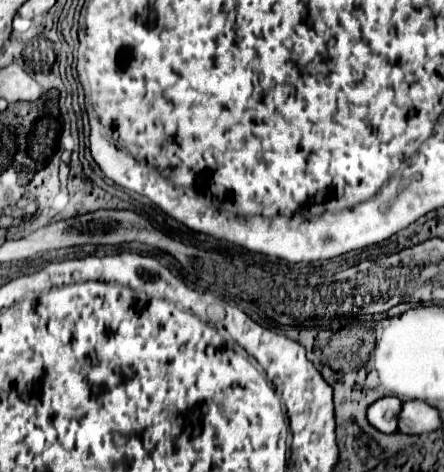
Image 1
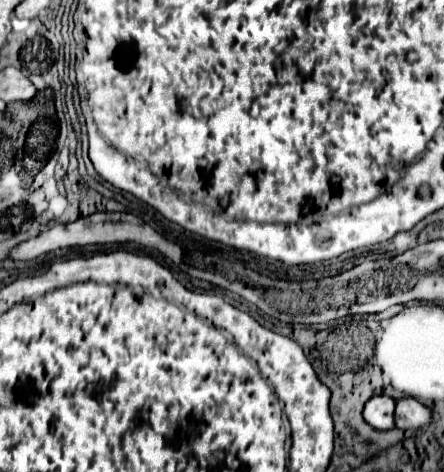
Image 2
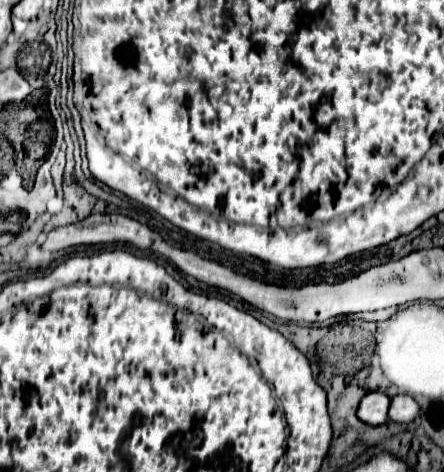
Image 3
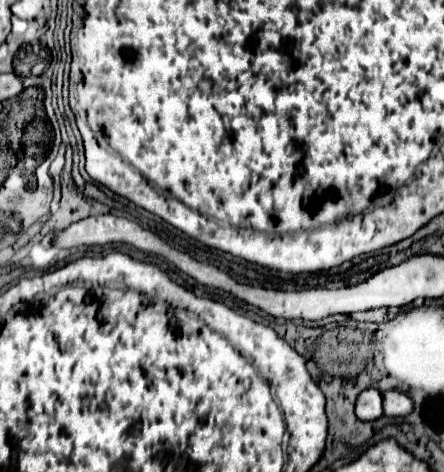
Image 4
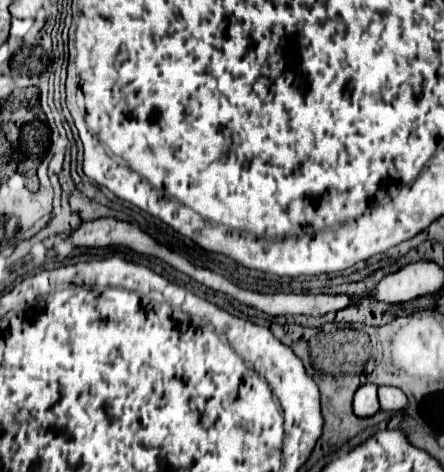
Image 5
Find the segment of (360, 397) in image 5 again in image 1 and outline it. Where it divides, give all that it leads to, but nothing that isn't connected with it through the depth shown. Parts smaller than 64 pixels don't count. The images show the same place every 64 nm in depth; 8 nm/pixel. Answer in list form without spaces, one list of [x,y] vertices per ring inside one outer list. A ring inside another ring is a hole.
[[[378,398],[368,406],[366,418],[368,422],[380,430],[380,432],[396,432],[398,430],[398,412],[400,412],[400,400],[398,398]]]

